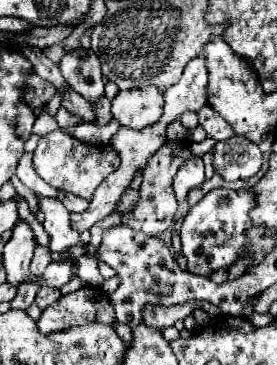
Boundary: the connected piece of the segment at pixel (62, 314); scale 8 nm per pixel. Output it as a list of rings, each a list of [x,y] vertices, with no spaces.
[[[82,286],[80,290],[64,295],[58,302],[44,308],[38,318],[38,328],[40,332],[50,334],[90,322],[114,324],[114,320],[114,308],[106,292],[96,286]]]

